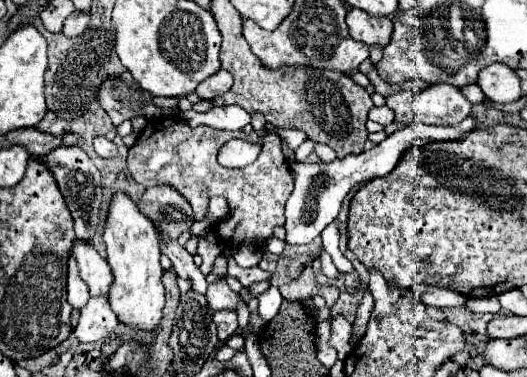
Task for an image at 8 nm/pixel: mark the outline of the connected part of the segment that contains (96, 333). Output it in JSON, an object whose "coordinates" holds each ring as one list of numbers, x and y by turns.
{"coordinates":[[89,298,85,308,81,310,79,322,73,330,79,342,97,342,107,338,113,328,119,324,117,316,113,314,109,302,105,298]]}

